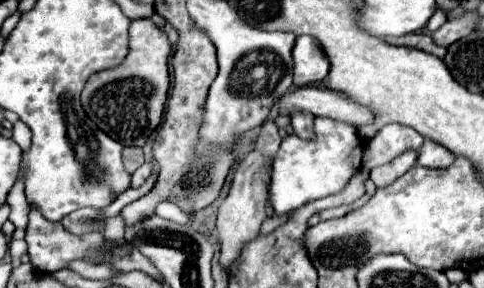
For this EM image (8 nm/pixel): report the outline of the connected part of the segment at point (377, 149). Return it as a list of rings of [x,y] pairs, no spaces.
[[[391,123],[391,125],[385,125],[371,141],[367,141],[363,159],[365,163],[377,167],[401,155],[403,151],[419,149],[421,145],[423,145],[423,137],[415,129],[407,125]]]

